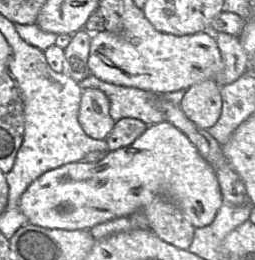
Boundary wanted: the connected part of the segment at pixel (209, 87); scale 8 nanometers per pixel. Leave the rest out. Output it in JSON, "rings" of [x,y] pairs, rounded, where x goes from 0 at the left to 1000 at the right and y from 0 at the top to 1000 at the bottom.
{"rings":[[[800,308],[725,346],[702,396],[729,450],[788,496],[820,496],[871,427],[863,331],[839,308]]]}

